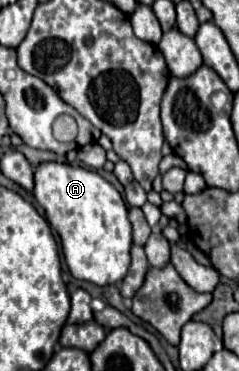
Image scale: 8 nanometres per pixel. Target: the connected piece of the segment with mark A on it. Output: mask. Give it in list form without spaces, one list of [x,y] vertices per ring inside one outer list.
[[[41,162],[39,166],[35,166],[33,196],[39,202],[39,206],[45,210],[45,216],[51,228],[61,238],[63,256],[73,278],[87,280],[97,286],[115,284],[123,280],[129,268],[129,260],[131,260],[129,248],[133,242],[131,242],[131,222],[127,218],[127,206],[115,186],[111,186],[95,170],[89,170],[83,166],[71,166],[71,164],[61,164],[61,162]]]

